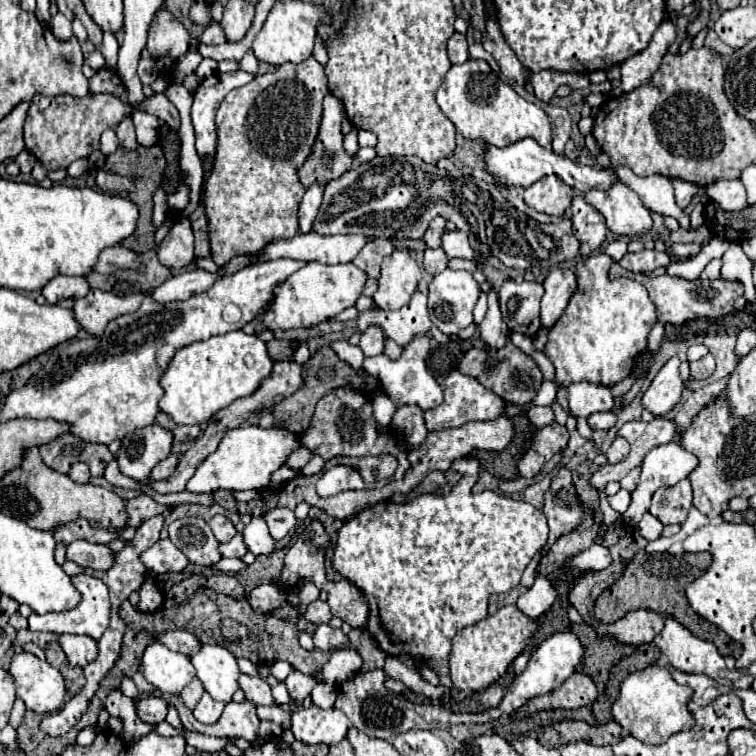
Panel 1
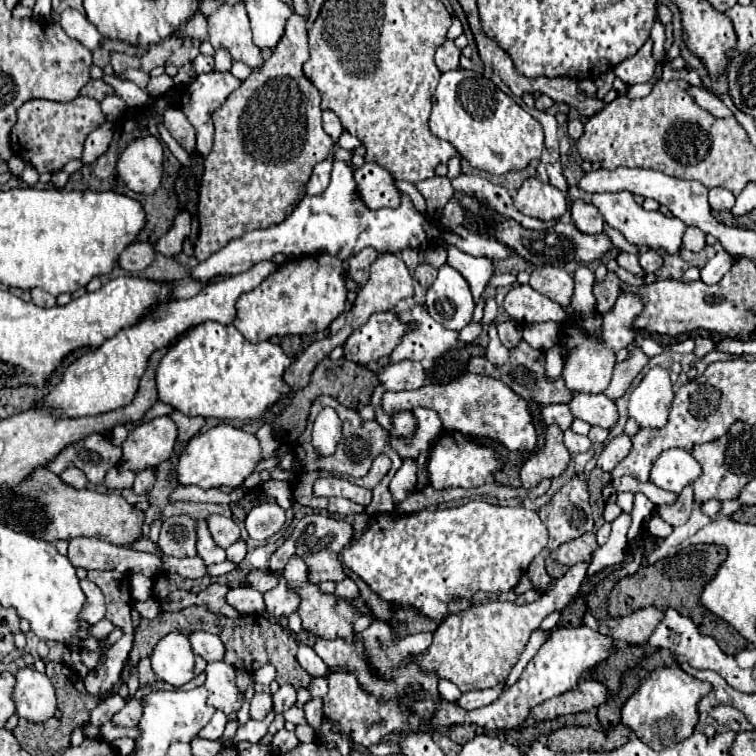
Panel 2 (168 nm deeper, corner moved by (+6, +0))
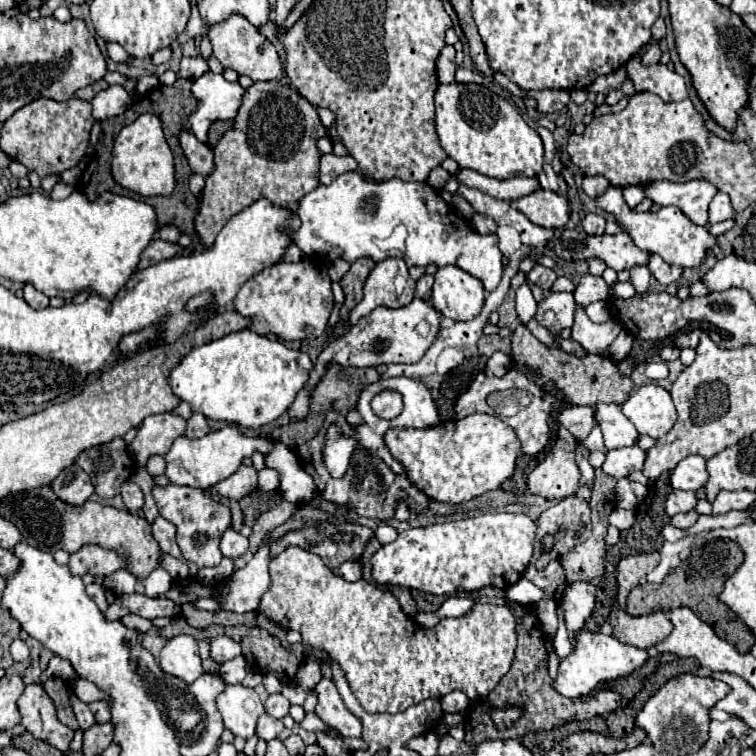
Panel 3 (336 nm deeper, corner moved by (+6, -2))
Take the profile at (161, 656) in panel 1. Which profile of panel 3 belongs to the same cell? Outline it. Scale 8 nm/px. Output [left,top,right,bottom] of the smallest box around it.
[159,635,203,683]

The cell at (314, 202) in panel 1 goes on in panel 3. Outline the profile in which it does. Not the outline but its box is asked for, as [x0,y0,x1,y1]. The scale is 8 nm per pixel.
[319,155,357,185]

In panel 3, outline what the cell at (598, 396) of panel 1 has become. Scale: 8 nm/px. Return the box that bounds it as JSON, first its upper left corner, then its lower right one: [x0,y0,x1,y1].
[595,403,639,449]

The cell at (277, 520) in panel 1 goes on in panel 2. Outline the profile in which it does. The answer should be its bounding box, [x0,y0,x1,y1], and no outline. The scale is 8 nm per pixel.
[245,503,285,541]

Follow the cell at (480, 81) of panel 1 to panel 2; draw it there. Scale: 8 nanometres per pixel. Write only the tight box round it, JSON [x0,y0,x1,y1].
[429,69,543,175]

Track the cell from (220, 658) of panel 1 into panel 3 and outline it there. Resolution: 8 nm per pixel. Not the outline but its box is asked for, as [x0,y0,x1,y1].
[215,685,263,739]

